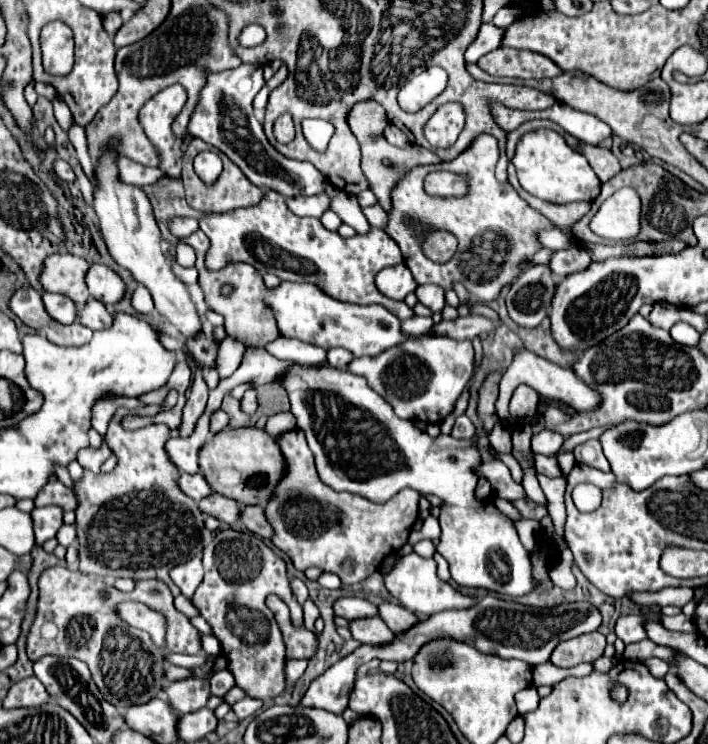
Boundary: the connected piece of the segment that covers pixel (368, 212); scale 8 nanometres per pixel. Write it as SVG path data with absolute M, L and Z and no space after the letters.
M377 204L377 206L369 206L369 208L363 208L363 214L365 214L365 218L369 220L369 224L371 224L371 226L377 226L379 230L383 230L383 228L385 228L387 212L385 212L385 210L381 210L381 206L379 206L379 204Z

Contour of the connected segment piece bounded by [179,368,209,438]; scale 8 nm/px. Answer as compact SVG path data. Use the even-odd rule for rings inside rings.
M195 368L195 380L193 380L193 386L191 386L191 394L189 394L187 404L183 408L183 424L179 426L179 434L183 438L193 432L193 426L195 426L197 418L205 410L207 396L209 396L209 388L203 380L203 372L201 372L201 368Z

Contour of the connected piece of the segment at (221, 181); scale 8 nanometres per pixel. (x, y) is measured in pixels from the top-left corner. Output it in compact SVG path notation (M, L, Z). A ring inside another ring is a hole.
M193 138L189 142L191 146L185 150L185 158L183 158L183 172L181 172L181 182L185 188L185 197L189 206L195 208L195 210L201 210L205 214L211 214L211 212L229 212L239 207L248 207L255 205L257 200L263 198L263 190L253 186L245 174L241 174L240 168L229 160L226 155L220 155L223 162L223 171L219 178L215 181L215 184L205 184L201 182L201 178L195 174L193 170L193 158L197 156L197 152L201 150L211 150L213 146L209 146L207 142L201 142L197 138Z

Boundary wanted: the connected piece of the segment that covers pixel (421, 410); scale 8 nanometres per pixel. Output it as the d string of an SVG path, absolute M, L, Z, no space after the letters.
M419 338L407 340L373 358L355 358L347 370L363 374L373 390L381 394L405 420L421 420L439 424L449 414L449 406L461 396L461 388L469 382L474 370L473 344L469 340L455 342L449 338Z

